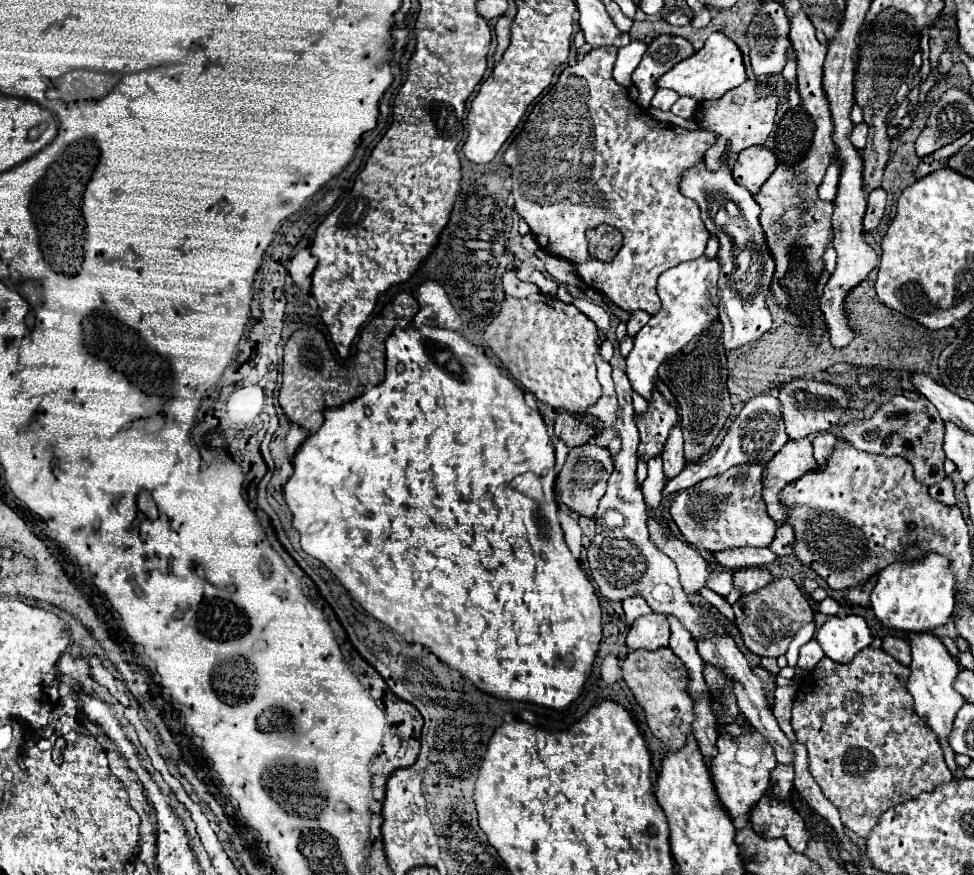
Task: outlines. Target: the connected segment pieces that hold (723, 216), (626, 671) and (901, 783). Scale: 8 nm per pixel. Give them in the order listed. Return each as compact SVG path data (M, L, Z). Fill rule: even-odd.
M726 152L722 154L722 166L718 170L708 170L704 162L696 162L692 168L682 172L680 192L692 198L702 212L702 220L710 234L720 242L718 262L718 318L722 322L722 342L726 350L738 348L760 338L772 326L772 316L766 308L766 298L770 290L770 280L774 274L774 262L766 248L764 230L758 222L760 206L754 202L752 194L738 186L728 168Z
M670 648L648 652L648 650L634 650L622 660L622 674L624 682L632 690L636 702L644 708L648 728L652 734L662 740L668 748L680 750L686 744L686 738L692 734L690 726L694 720L692 702L686 694L686 670L684 664L670 652Z
M864 648L848 664L836 664L830 658L822 658L800 682L794 698L792 728L796 740L808 748L810 774L822 788L822 794L838 808L842 824L862 838L876 826L884 810L952 780L936 734L928 728L924 718L914 712L914 698L906 688L908 674L908 666L900 666L900 662L882 650Z

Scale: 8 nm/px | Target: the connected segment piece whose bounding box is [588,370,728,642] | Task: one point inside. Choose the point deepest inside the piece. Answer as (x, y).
(624, 562)

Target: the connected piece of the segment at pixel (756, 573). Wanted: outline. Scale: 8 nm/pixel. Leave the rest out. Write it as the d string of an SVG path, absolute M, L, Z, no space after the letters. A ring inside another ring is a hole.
M740 568L732 572L732 578L734 578L734 588L738 588L740 594L752 594L774 580L774 576L762 568Z

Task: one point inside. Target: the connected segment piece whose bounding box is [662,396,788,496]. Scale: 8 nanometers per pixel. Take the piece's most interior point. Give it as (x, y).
(758, 431)

